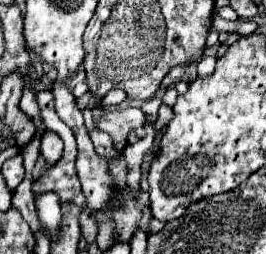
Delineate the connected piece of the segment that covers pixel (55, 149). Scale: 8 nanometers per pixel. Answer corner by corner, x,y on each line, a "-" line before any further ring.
44,130
40,140
42,140
40,152
46,158
46,162
48,164
58,162
58,158
62,156
62,140
60,140
60,136
56,132
52,132
52,130

